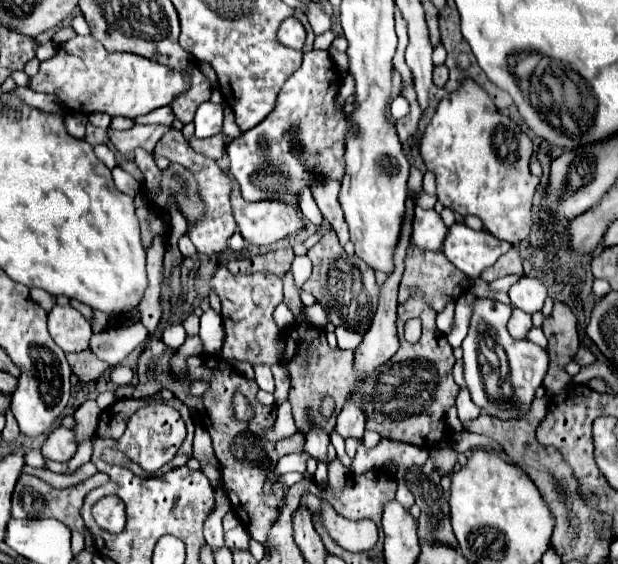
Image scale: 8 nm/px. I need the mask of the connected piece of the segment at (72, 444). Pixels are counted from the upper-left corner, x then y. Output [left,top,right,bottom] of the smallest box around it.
[43,426,77,462]

